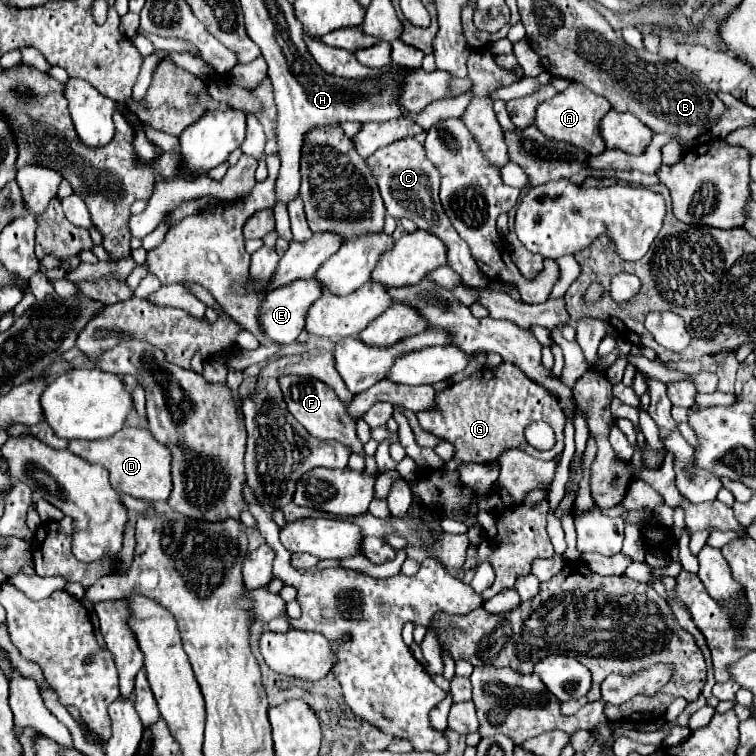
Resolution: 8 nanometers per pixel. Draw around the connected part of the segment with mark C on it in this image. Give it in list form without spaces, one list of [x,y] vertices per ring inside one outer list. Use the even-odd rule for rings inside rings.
[[[406,136],[402,140],[396,140],[392,144],[388,144],[386,148],[376,150],[372,156],[366,158],[366,164],[368,164],[368,168],[372,170],[372,176],[378,182],[378,188],[380,188],[380,194],[384,198],[388,214],[392,218],[396,218],[396,220],[410,218],[418,228],[438,236],[444,242],[444,246],[446,246],[448,266],[454,272],[458,272],[468,286],[484,288],[486,286],[485,283],[488,283],[488,279],[479,271],[474,258],[470,256],[468,244],[458,236],[458,232],[450,224],[448,216],[444,214],[444,208],[442,208],[440,198],[438,198],[440,172],[426,158],[424,146],[414,136]]]

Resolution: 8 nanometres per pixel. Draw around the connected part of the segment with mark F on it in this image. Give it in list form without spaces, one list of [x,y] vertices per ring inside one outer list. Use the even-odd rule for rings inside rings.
[[[282,376],[282,378],[278,378],[278,384],[282,388],[284,402],[286,402],[290,414],[308,430],[310,436],[314,436],[318,440],[336,440],[336,442],[348,446],[350,452],[364,458],[368,472],[377,471],[376,458],[364,454],[362,442],[356,436],[356,428],[354,428],[356,422],[352,422],[350,416],[346,416],[346,406],[338,400],[338,396],[334,394],[332,388],[328,388],[320,380],[314,380],[308,376]]]

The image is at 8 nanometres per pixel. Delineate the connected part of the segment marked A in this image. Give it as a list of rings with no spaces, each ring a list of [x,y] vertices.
[[[570,84],[570,88],[562,94],[556,94],[552,100],[542,102],[536,108],[536,116],[534,116],[534,126],[550,140],[558,140],[558,142],[568,142],[572,146],[576,146],[578,150],[590,152],[590,154],[598,154],[604,152],[604,144],[602,138],[598,136],[598,120],[610,110],[610,102],[602,100],[602,96],[596,96],[594,92],[590,92],[586,86],[582,84]]]

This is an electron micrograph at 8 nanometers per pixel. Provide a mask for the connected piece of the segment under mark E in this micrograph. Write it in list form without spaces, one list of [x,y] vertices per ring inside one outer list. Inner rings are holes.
[[[296,280],[294,284],[288,284],[286,288],[276,288],[274,292],[266,294],[260,304],[258,310],[258,322],[266,334],[266,338],[274,344],[280,346],[288,346],[294,344],[298,334],[302,332],[302,320],[306,318],[306,308],[310,308],[310,304],[314,304],[314,300],[318,300],[318,296],[322,296],[322,292],[318,292],[318,284],[314,284],[314,280]]]

